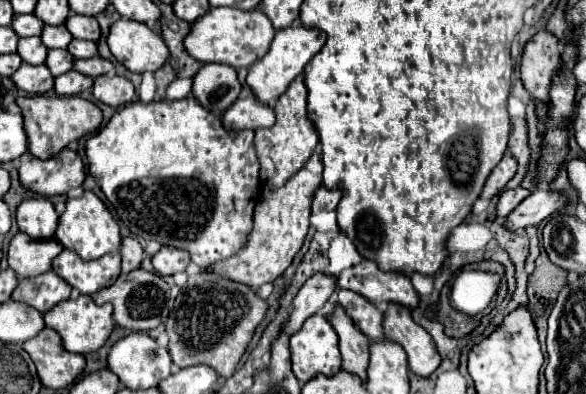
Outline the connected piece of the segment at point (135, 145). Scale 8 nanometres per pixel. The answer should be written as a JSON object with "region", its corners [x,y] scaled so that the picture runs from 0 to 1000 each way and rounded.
{"region":[[[331,249],[256,264],[225,259],[208,269],[177,325],[150,350],[147,396],[154,442],[225,594],[317,635],[338,680],[355,680],[420,624],[433,563],[433,523],[444,497],[444,416],[430,350],[430,330],[382,330],[379,299],[345,274]]]}

